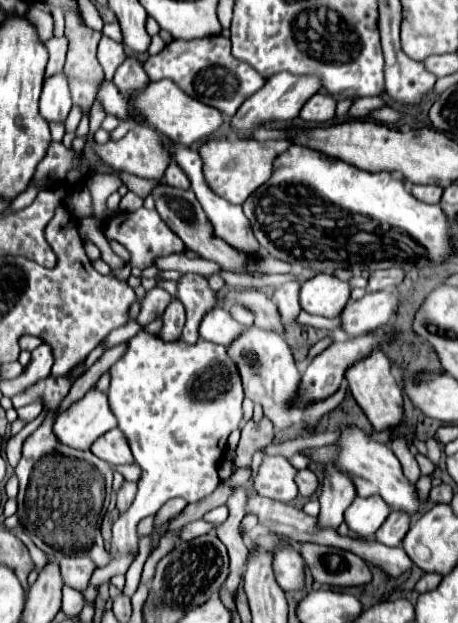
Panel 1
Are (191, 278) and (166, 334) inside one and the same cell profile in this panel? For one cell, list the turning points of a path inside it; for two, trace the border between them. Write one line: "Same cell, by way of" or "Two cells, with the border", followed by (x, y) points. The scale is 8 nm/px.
Two cells, with the border (177, 297), (184, 304), (186, 316), (185, 325), (182, 329), (179, 340)

